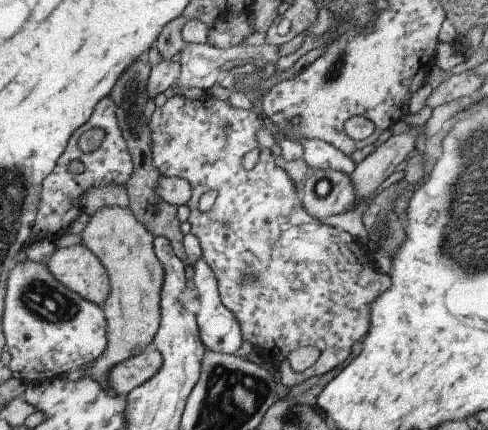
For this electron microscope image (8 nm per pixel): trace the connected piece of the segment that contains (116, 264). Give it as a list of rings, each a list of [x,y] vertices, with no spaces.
[[[103,206],[88,216],[87,224],[80,233],[81,244],[101,262],[109,282],[109,294],[101,308],[105,318],[105,350],[90,362],[86,368],[81,366],[69,370],[65,381],[75,382],[83,376],[91,376],[103,390],[110,390],[107,374],[115,364],[135,356],[153,341],[159,325],[159,300],[163,282],[163,266],[153,253],[153,236],[133,218],[129,208]]]

